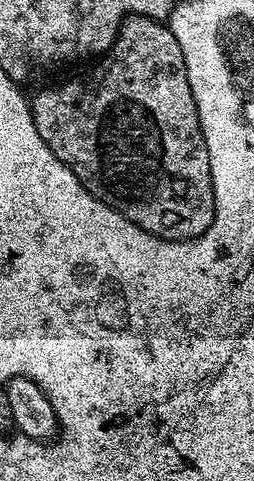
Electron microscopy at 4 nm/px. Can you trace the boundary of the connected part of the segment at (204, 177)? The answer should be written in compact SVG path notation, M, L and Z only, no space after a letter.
M128 16L120 24L113 46L108 52L103 53L96 64L99 65L88 80L67 80L56 88L43 88L35 97L33 95L30 97L29 103L33 122L37 126L37 134L41 134L49 150L53 150L53 154L57 154L57 158L61 158L61 162L65 162L65 166L69 166L69 170L77 174L85 190L89 190L101 200L110 202L122 216L129 218L129 222L141 226L141 230L160 236L163 240L192 240L205 234L205 230L209 230L215 217L209 150L205 150L205 138L201 134L197 106L193 102L193 90L189 90L189 78L185 74L185 58L181 54L181 46L177 46L177 38L173 38L170 27L147 16Z

